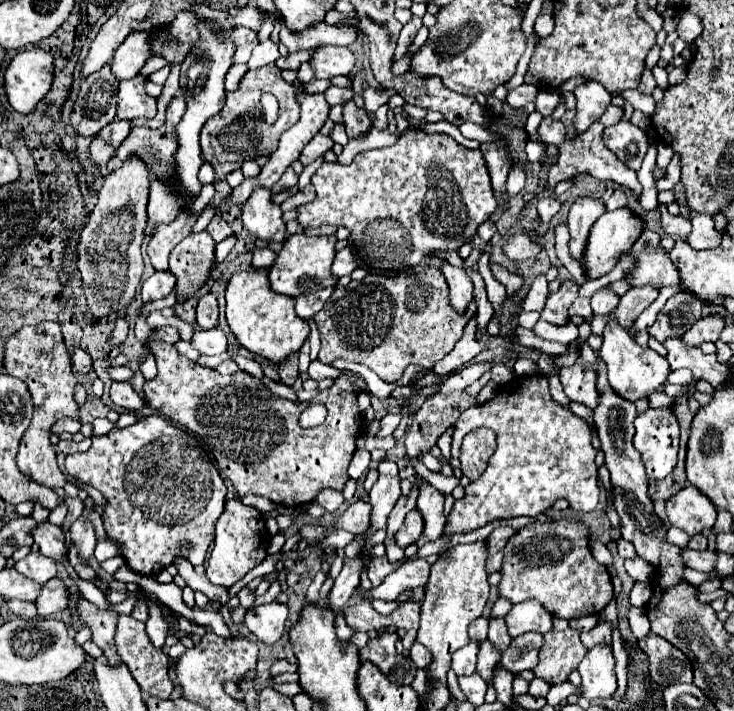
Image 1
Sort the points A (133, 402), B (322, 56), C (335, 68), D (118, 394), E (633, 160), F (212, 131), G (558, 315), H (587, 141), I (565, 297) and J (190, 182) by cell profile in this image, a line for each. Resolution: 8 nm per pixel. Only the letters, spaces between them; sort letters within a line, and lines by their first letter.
A D
B C
E
F
G I
H
J

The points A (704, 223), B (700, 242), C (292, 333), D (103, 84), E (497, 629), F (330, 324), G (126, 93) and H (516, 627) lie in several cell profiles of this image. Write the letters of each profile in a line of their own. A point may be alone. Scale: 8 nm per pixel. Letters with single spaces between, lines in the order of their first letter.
A B
C
D
E
F
G
H

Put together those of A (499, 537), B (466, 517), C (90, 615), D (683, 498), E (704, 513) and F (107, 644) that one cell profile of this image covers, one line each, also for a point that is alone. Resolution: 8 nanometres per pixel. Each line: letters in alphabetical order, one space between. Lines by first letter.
A
B
C F
D E

